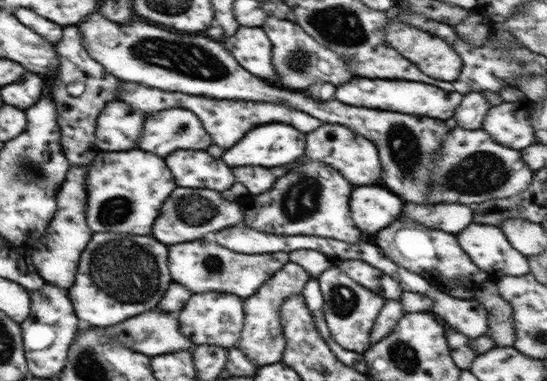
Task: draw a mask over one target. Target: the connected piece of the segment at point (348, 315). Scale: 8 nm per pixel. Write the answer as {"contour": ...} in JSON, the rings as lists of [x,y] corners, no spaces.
{"contour":[[[337,266],[324,270],[315,278],[319,282],[323,293],[323,312],[331,336],[337,344],[345,350],[352,350],[356,353],[363,353],[370,347],[369,338],[376,318],[385,304],[385,299],[368,288],[361,286],[352,278],[347,278]]]}

